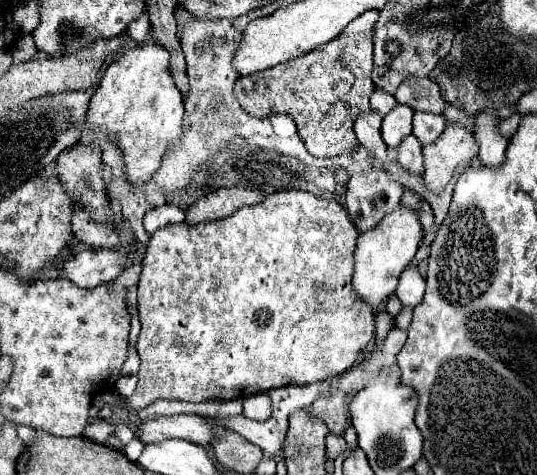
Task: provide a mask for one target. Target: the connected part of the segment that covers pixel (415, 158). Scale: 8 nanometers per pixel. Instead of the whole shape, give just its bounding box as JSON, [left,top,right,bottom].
[398,135,424,175]

